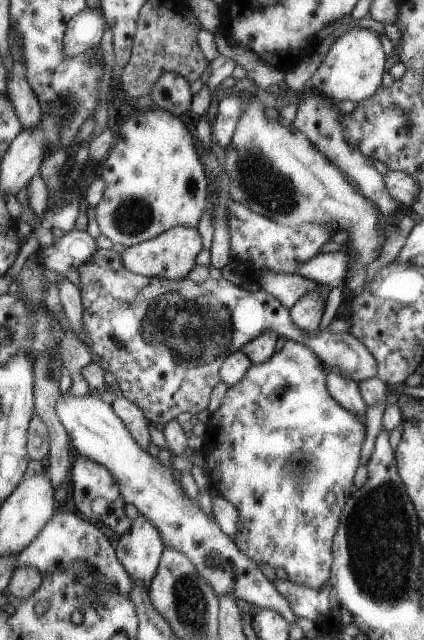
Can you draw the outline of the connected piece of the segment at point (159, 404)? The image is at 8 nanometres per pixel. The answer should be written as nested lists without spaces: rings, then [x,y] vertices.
[[[104,243],[101,244],[100,249],[98,249],[92,258],[84,263],[79,269],[80,280],[79,291],[81,292],[81,299],[83,304],[83,341],[87,341],[90,345],[89,351],[91,352],[93,361],[101,366],[105,372],[112,372],[118,383],[118,388],[120,388],[120,395],[126,397],[126,399],[131,400],[146,417],[146,420],[152,424],[168,424],[170,421],[176,419],[181,413],[191,413],[192,416],[206,410],[208,407],[208,401],[210,401],[210,393],[214,389],[214,385],[220,383],[221,375],[218,375],[218,361],[226,361],[232,353],[237,350],[242,350],[245,344],[248,344],[252,339],[259,337],[264,331],[270,331],[278,335],[278,337],[284,337],[303,345],[309,346],[314,349],[315,353],[318,354],[319,359],[326,366],[326,370],[331,370],[332,372],[337,372],[343,374],[344,376],[350,377],[356,382],[366,380],[367,378],[374,378],[377,376],[377,362],[374,355],[364,346],[364,343],[360,342],[358,337],[348,333],[330,333],[329,330],[318,331],[317,333],[303,333],[298,326],[292,322],[290,317],[290,309],[283,305],[278,298],[273,297],[266,291],[259,288],[254,288],[251,285],[239,285],[234,286],[232,283],[225,281],[223,278],[216,280],[209,278],[203,283],[194,283],[190,278],[186,277],[181,280],[170,280],[167,278],[160,277],[147,277],[139,274],[134,274],[131,270],[128,270],[126,266],[123,265],[122,255],[116,253],[115,251],[108,248]]]

